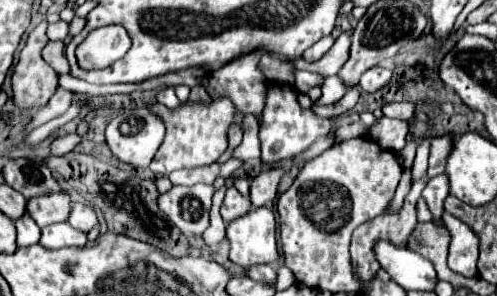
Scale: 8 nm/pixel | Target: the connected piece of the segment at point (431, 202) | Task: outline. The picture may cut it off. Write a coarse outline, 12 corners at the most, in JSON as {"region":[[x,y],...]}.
{"region":[[432,177],[424,187],[434,223],[440,221],[448,193],[448,177]]}

